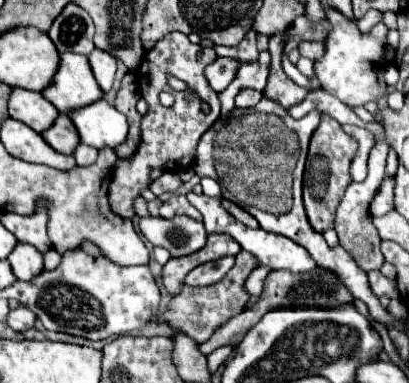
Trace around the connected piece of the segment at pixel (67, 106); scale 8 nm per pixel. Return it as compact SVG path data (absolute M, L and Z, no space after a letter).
M63 53L59 71L43 91L43 97L51 101L59 113L69 115L75 109L83 109L93 101L103 99L103 89L97 85L87 57Z

